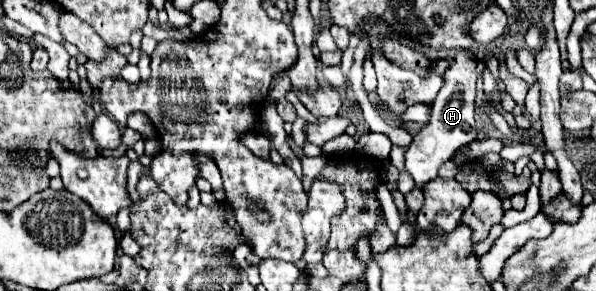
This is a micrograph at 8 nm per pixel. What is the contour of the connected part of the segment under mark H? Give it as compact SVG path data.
M458 52L454 64L442 74L444 84L432 104L430 122L414 136L410 148L406 150L406 168L418 186L424 186L438 176L440 164L452 158L452 154L476 140L474 122L474 100L476 100L476 60L470 52Z

